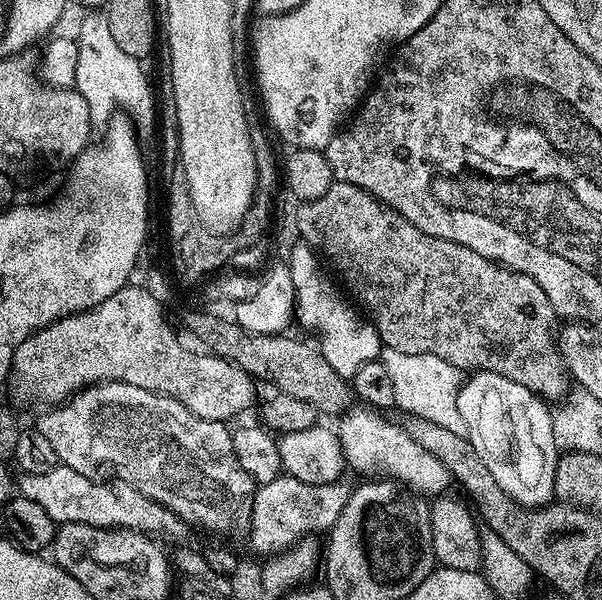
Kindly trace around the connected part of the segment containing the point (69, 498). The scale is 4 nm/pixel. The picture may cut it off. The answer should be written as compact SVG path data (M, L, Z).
M61 463L57 464L54 470L46 470L46 474L21 475L18 480L18 492L19 495L30 498L30 502L38 502L38 506L42 506L46 514L50 514L50 518L57 526L82 522L99 528L128 528L131 532L143 532L145 536L153 538L169 536L172 540L180 540L187 532L190 532L189 525L179 520L166 506L146 498L146 494L134 490L134 486L119 482L91 480L86 478L86 474L78 474L78 470L70 470L70 466Z

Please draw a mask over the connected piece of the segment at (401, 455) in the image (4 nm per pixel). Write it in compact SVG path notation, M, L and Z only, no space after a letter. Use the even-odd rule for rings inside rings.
M352 406L339 417L338 435L345 465L360 472L372 472L368 474L383 474L428 498L446 491L448 484L453 483L446 466L442 466L442 462L438 462L430 450L422 450L422 446L418 446L418 442L414 442L414 438L410 438L410 434L406 434L397 421L395 424L384 416L387 415L367 406Z

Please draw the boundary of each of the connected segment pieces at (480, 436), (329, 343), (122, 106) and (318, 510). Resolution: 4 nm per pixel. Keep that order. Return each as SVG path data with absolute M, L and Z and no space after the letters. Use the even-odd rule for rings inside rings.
M477 371L469 376L472 377L469 380L467 377L461 383L456 405L458 414L462 414L464 432L470 446L474 446L474 450L478 450L482 462L490 469L494 482L498 482L498 486L502 486L502 490L511 500L524 505L525 508L538 508L549 503L556 494L554 470L558 459L558 449L552 429L552 412L549 405L535 392L526 390L526 386L522 386L502 374Z
M296 242L292 253L286 257L286 263L290 270L290 279L294 281L295 323L301 324L306 331L316 335L315 343L320 349L322 358L330 362L330 370L334 370L334 374L345 378L358 374L358 369L366 366L366 362L377 359L381 355L382 345L378 330L372 325L371 320L361 315L357 309L356 313L351 308L353 305L349 297L341 291L337 281L331 275L328 277L324 273L325 265L315 248L303 242Z
M92 10L80 24L80 33L74 39L78 46L78 66L76 67L76 91L86 98L93 117L108 118L117 110L127 114L133 125L141 133L148 132L158 120L158 100L152 97L152 88L148 85L148 76L144 73L145 65L136 60L126 50L118 47L110 34L110 22L100 10Z
M287 474L274 477L270 482L259 485L252 500L252 523L246 533L248 544L260 558L269 558L296 546L301 540L314 533L327 533L338 522L342 506L348 500L350 488L344 482L326 485L311 485L300 482Z

